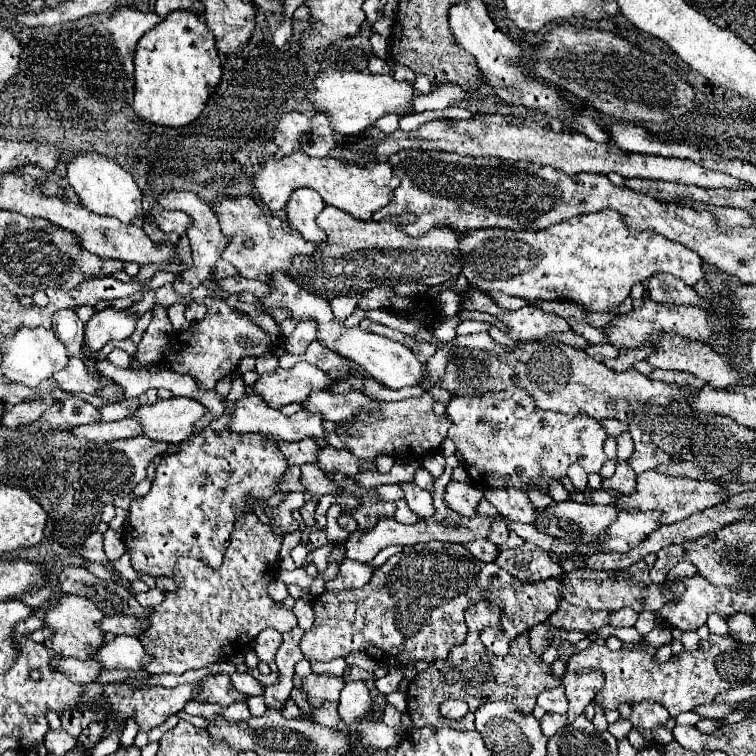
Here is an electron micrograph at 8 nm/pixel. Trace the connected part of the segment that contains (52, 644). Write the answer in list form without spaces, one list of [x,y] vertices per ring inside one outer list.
[[[61,595],[57,597],[55,603],[49,605],[43,623],[45,627],[53,629],[55,633],[45,641],[49,649],[53,649],[61,657],[75,657],[75,659],[87,659],[89,649],[97,649],[103,645],[103,631],[97,627],[97,623],[105,615],[95,607],[93,601],[87,597],[77,597],[77,595]]]

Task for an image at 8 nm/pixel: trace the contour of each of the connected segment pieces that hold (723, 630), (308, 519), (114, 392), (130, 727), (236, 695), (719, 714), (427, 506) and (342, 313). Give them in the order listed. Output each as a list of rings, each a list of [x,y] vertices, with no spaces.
[[[713,613],[707,619],[707,626],[709,627],[709,632],[711,634],[717,635],[728,635],[729,627],[727,625],[727,620],[723,619],[719,615]]]
[[[309,501],[309,503],[305,503],[301,509],[299,509],[299,513],[301,513],[301,517],[303,517],[303,523],[307,525],[307,527],[313,527],[317,521],[315,521],[315,509],[317,509],[317,503],[315,501]]]
[[[109,379],[109,383],[103,389],[99,389],[95,395],[105,399],[105,401],[123,401],[125,399],[125,389]]]
[[[129,721],[129,723],[123,727],[123,731],[121,731],[121,747],[123,747],[123,749],[125,749],[125,747],[131,747],[133,741],[135,741],[135,735],[137,735],[137,725]]]
[[[215,673],[207,675],[201,681],[201,691],[195,695],[195,701],[199,703],[217,703],[221,707],[229,707],[233,701],[245,701],[247,697],[231,687],[229,675]]]
[[[705,703],[705,705],[697,705],[693,707],[693,711],[701,717],[709,717],[709,719],[723,719],[729,713],[735,711],[735,705],[713,705],[713,703]]]
[[[399,483],[401,489],[403,489],[403,499],[407,501],[409,509],[413,513],[417,513],[421,519],[425,517],[431,517],[435,513],[435,507],[433,507],[433,497],[431,493],[427,493],[425,489],[413,485],[413,483]]]
[[[361,295],[335,297],[335,299],[331,299],[331,301],[329,301],[329,305],[331,305],[331,311],[335,313],[337,321],[345,321],[345,319],[355,311],[355,307],[357,307],[357,303],[359,303],[359,299],[361,299]]]

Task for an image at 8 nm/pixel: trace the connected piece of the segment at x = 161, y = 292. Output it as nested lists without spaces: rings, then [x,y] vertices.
[[[165,285],[157,289],[157,305],[159,305],[159,307],[165,307],[165,309],[167,309],[167,307],[171,307],[177,299],[179,299],[179,297],[177,297],[175,293],[169,293],[169,287],[165,287]]]

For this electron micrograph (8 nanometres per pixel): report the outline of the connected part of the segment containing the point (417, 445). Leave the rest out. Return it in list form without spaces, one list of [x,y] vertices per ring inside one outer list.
[[[423,393],[421,397],[411,397],[411,399],[403,399],[403,401],[381,401],[377,399],[377,403],[381,403],[381,415],[357,415],[357,419],[353,419],[353,423],[335,423],[335,433],[339,435],[339,439],[345,443],[345,449],[349,449],[359,463],[363,461],[375,461],[379,455],[391,455],[395,457],[395,453],[403,455],[403,457],[425,457],[427,453],[433,453],[441,447],[441,443],[447,437],[447,431],[453,423],[449,423],[447,415],[435,415],[433,411],[433,403],[435,399],[429,393]]]

